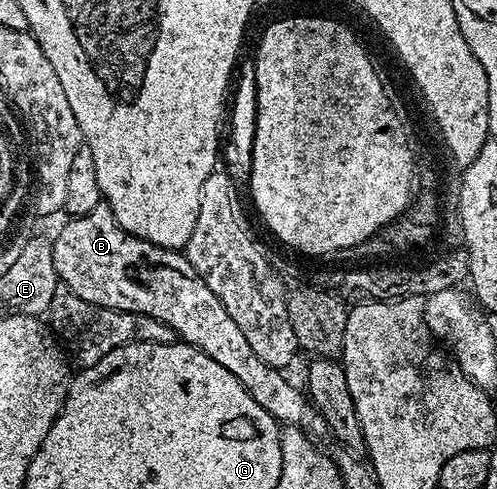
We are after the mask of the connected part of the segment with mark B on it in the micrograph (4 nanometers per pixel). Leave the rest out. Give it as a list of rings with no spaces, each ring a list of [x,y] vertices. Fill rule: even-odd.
[[[107,205],[68,219],[69,223],[52,239],[55,272],[72,294],[87,300],[94,308],[122,310],[124,314],[142,314],[163,323],[180,341],[207,352],[215,364],[223,364],[247,392],[282,427],[303,431],[314,440],[330,437],[323,416],[309,401],[300,385],[292,386],[282,371],[263,364],[255,356],[239,324],[231,320],[227,308],[203,284],[199,272],[191,268],[181,250],[168,250],[126,232]]]

